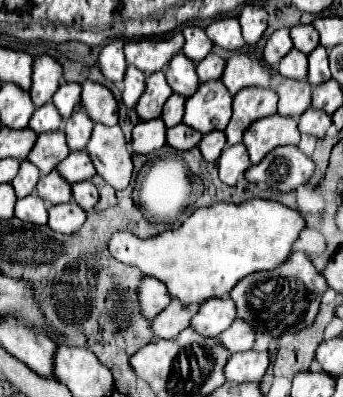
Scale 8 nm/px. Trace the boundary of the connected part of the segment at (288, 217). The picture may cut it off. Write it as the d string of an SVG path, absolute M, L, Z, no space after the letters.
M250 198L240 204L216 202L198 208L180 228L148 240L140 240L130 232L116 232L108 242L108 250L116 260L138 266L144 276L162 280L172 298L184 304L200 304L208 298L226 298L242 276L284 264L304 228L306 220L298 210L276 200Z

